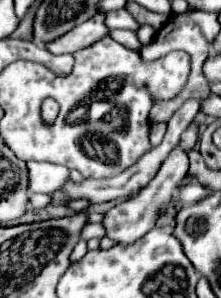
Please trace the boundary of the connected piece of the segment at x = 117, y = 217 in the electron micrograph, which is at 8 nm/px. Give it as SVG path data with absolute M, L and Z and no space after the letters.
M195 121L189 123L189 127L183 131L179 145L167 155L167 159L161 163L157 175L153 177L153 181L149 181L147 187L143 187L135 197L125 199L121 203L117 203L115 207L111 207L109 211L103 213L103 229L105 229L105 237L113 239L117 245L133 245L137 239L141 239L147 231L151 231L157 223L157 213L161 213L161 205L165 205L171 197L171 193L175 191L177 183L187 175L189 169L189 157L187 153L195 147L199 139L199 125Z

